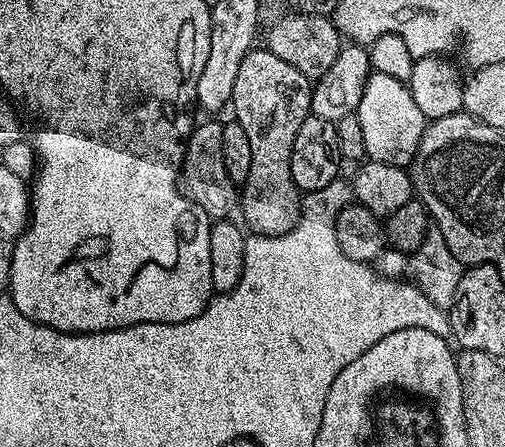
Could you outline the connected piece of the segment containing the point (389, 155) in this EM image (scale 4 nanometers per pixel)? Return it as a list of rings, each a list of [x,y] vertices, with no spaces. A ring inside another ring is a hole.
[[[370,72],[356,115],[359,131],[363,131],[363,147],[368,160],[402,167],[412,165],[425,134],[427,118],[423,111],[419,111],[406,82],[391,78],[390,75]]]

